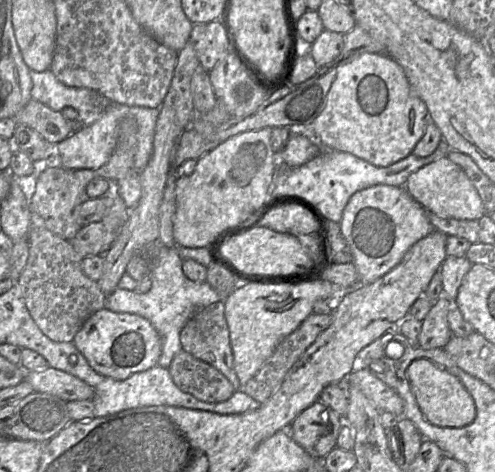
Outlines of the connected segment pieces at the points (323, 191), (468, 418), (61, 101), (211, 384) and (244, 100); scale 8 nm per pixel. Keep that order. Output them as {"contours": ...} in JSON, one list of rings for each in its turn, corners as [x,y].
{"contours":[[[[442,139],[430,156],[418,157],[411,153],[406,158],[387,167],[377,167],[352,154],[341,151],[323,151],[308,163],[296,168],[280,166],[282,164],[278,161],[274,183],[271,185],[271,197],[282,194],[299,195],[318,208],[324,218],[340,223],[344,209],[354,193],[376,185],[405,187],[412,173],[447,156],[449,151],[449,145]]],[[[426,359],[414,360],[406,371],[416,402],[425,418],[438,427],[464,427],[476,417],[473,397],[455,376],[440,370]]],[[[49,69],[43,72],[30,71],[30,77],[32,99],[55,111],[62,111],[66,107],[76,109],[85,126],[100,118],[110,102],[95,90],[64,85]]],[[[182,349],[174,356],[169,372],[180,390],[204,402],[223,402],[235,392],[221,372]]],[[[228,50],[229,54],[209,72],[210,81],[217,99],[223,102],[230,117],[248,117],[268,99],[268,93],[255,83],[250,73]]]]}

